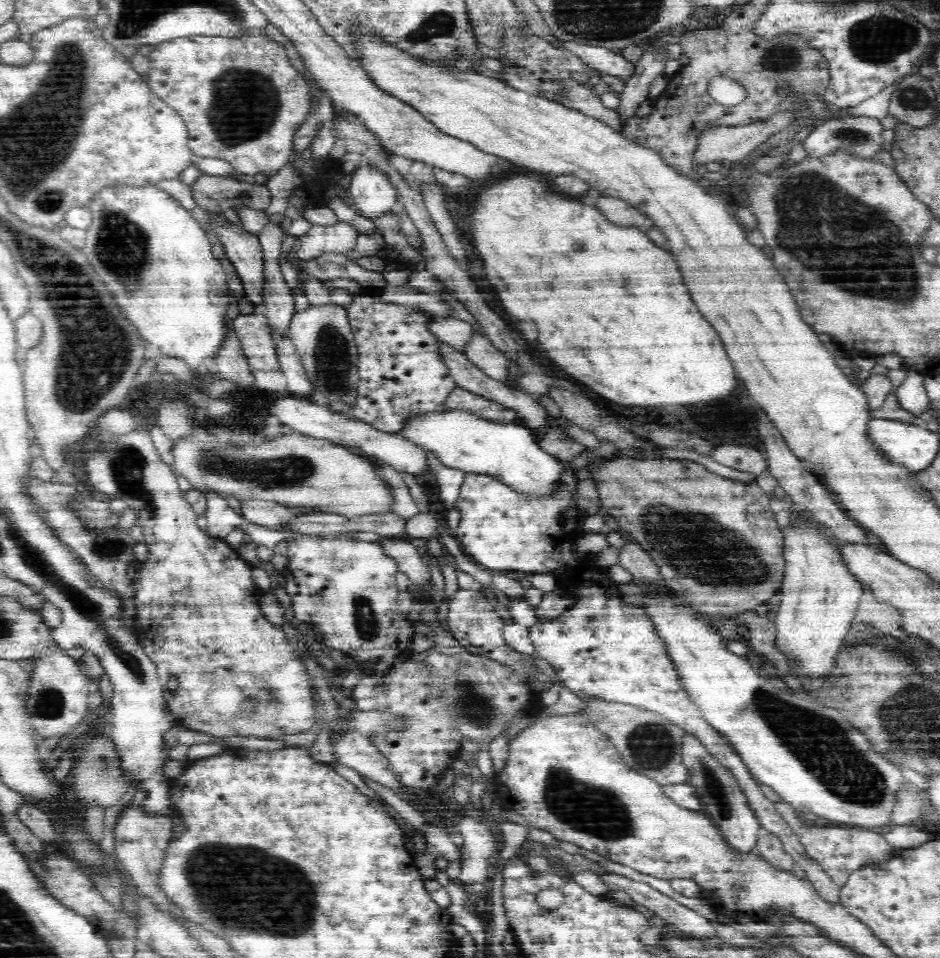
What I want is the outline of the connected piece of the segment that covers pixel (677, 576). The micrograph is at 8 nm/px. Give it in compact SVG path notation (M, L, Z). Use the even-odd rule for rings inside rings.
M614 453L616 456L608 458L608 456L600 456L600 458L592 458L588 462L588 469L585 476L592 476L595 482L599 498L608 514L615 520L622 531L628 532L634 541L652 557L654 563L661 568L666 584L675 592L683 602L689 603L691 608L699 610L702 614L710 617L724 618L725 616L736 616L746 610L763 610L763 605L772 598L772 595L780 590L782 576L784 574L784 557L782 549L782 531L778 529L778 525L770 510L770 494L764 492L760 486L754 481L744 483L732 478L719 476L714 472L707 470L702 464L693 462L686 458L670 459L670 458L641 458L630 457L622 453Z

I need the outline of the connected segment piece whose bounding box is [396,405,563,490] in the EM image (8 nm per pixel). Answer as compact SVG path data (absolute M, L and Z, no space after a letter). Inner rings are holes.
M441 405L430 411L426 408L410 410L404 415L396 434L418 446L422 452L434 454L446 466L490 475L518 490L546 490L563 467L562 462L540 448L527 425L520 421L500 423L485 418L478 411L470 411L470 408Z

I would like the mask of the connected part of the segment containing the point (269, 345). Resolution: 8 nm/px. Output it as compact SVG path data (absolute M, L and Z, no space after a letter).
M263 312L239 314L233 320L233 328L240 339L243 356L252 370L279 369L271 328Z

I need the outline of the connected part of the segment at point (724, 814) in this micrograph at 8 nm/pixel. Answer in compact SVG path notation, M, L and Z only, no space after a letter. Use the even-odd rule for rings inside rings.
M682 730L679 750L682 765L689 773L688 782L700 798L703 811L712 818L716 826L726 832L733 846L737 846L739 850L750 850L751 847L754 849L758 835L763 829L734 773L726 765L722 765L718 757L708 751L708 747L697 734Z

